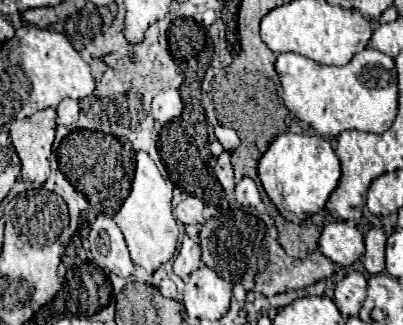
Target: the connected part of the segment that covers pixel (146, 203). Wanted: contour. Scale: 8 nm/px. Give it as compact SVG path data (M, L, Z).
M146 152L136 154L136 174L132 180L132 190L130 196L124 200L122 208L114 214L114 222L120 226L126 238L132 262L146 272L156 272L158 266L174 256L178 226L172 216L172 190L166 186L166 180Z

